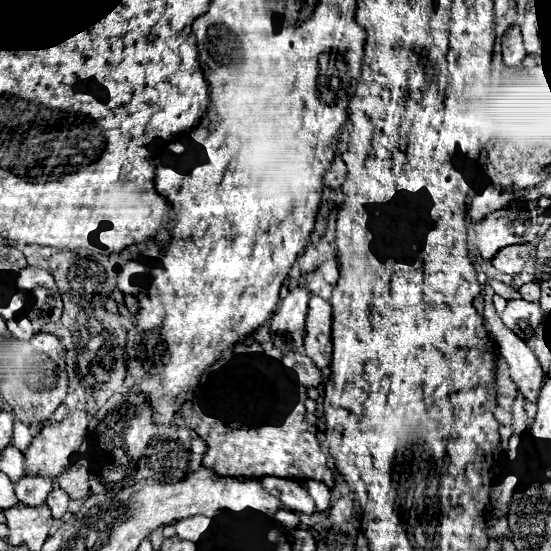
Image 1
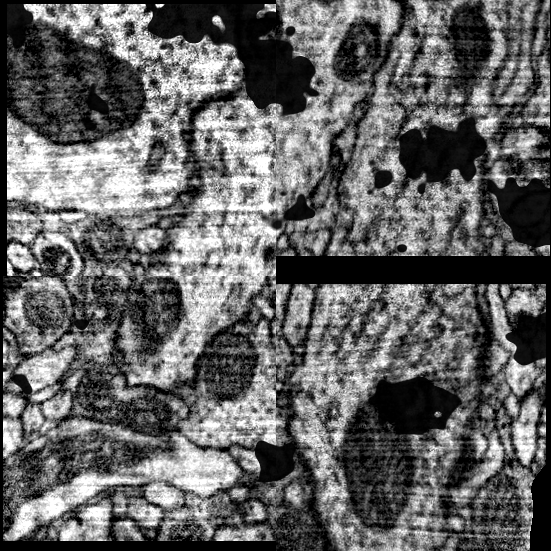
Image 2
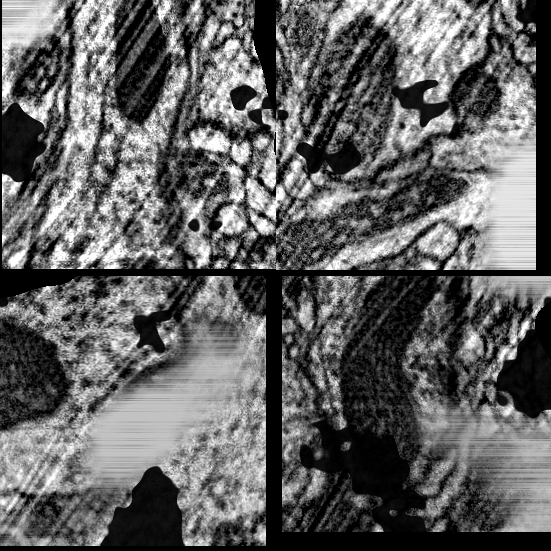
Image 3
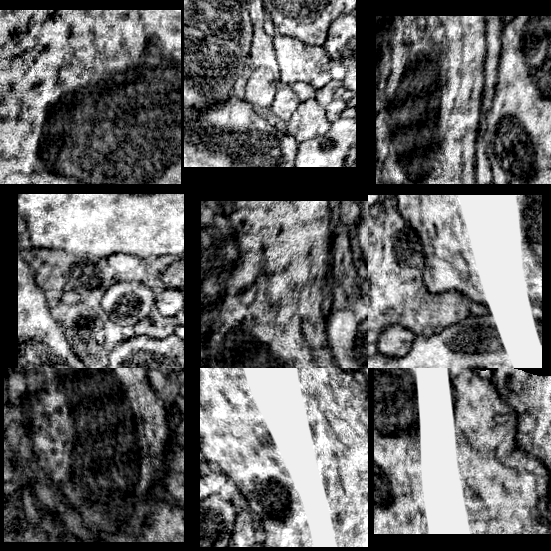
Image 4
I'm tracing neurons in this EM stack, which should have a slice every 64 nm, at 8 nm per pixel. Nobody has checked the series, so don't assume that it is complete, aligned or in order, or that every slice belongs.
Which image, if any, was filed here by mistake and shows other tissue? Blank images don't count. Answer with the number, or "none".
none

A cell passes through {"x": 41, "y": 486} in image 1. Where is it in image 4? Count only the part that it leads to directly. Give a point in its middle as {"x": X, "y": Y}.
{"x": 325, "y": 95}

